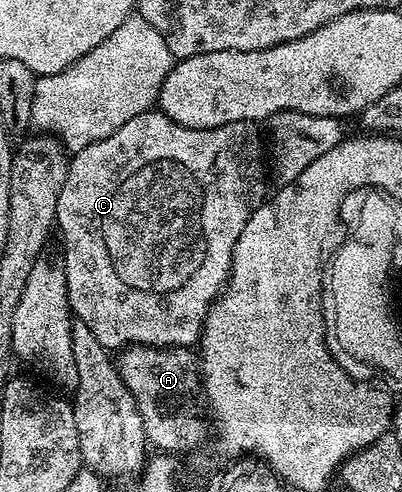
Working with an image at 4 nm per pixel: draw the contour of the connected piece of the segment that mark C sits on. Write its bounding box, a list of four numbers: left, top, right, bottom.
[55,110,267,350]

